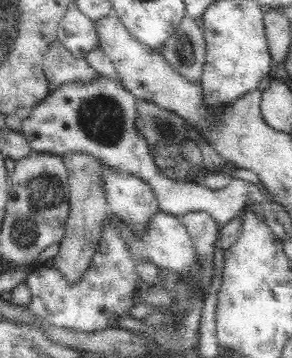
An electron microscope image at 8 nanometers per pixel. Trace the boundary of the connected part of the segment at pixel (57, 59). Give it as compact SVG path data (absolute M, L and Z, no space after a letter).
M56 42L45 56L43 70L48 79L50 90L58 90L66 84L81 84L90 86L92 82L100 80L100 72L90 66L86 59L72 56L60 43Z

